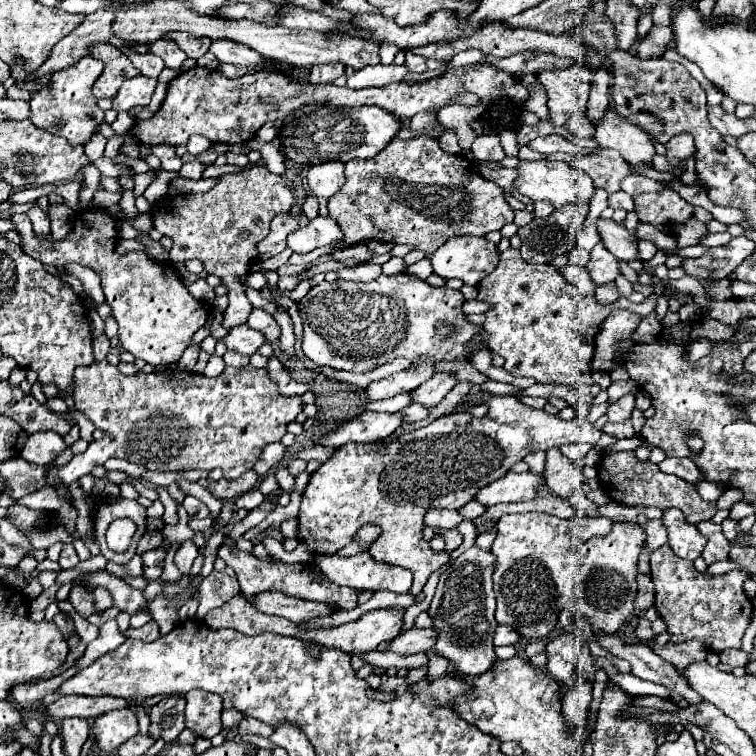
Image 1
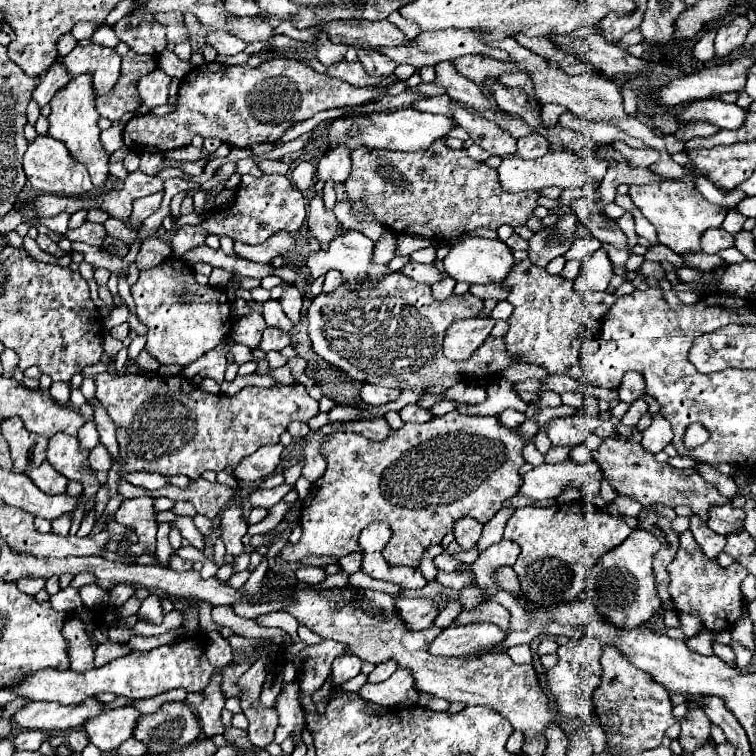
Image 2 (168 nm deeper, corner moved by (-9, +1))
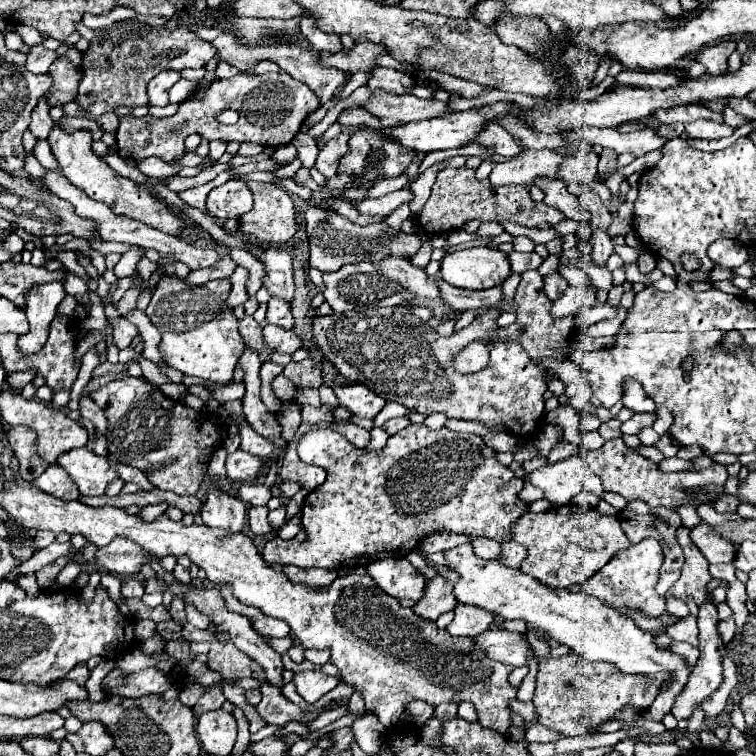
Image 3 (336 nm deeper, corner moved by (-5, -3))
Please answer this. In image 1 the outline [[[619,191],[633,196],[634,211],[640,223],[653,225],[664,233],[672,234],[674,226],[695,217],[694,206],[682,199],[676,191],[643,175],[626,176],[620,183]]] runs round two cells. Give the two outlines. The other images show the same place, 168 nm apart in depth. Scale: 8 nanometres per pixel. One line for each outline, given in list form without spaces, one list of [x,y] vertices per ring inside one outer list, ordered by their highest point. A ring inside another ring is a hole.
[[[629,174],[625,180],[620,183],[619,191],[624,191],[624,193],[635,196],[641,193],[659,191],[664,188],[665,186],[663,186],[661,182],[655,181],[654,179],[648,179],[648,177],[640,174]]]
[[[670,188],[641,193],[633,196],[633,200],[638,221],[653,225],[667,234],[672,234],[674,226],[695,217],[694,206]]]

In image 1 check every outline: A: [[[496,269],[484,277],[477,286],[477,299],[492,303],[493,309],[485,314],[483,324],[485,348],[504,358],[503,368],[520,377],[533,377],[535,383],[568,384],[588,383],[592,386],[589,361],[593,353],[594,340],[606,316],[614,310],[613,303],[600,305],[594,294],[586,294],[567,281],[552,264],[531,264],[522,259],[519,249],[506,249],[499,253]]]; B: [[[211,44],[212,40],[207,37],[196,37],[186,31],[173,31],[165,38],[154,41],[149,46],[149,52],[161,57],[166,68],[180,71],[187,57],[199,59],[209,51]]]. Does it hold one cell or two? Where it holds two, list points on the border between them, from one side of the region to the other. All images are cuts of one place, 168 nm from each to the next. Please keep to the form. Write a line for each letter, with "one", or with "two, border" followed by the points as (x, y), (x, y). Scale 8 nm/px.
A: one
B: two, border (165, 38), (171, 38), (187, 56)

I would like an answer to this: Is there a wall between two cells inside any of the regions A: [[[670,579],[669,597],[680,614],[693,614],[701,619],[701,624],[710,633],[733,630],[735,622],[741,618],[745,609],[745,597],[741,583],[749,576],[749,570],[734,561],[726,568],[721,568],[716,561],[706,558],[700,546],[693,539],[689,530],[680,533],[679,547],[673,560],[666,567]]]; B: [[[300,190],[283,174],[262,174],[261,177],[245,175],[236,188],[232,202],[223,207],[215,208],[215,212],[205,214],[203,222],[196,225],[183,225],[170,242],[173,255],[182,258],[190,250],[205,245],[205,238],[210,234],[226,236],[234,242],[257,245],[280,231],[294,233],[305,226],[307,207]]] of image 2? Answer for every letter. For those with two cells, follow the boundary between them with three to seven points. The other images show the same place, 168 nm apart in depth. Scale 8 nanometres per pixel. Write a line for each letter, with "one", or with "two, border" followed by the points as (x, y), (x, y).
A: one
B: one

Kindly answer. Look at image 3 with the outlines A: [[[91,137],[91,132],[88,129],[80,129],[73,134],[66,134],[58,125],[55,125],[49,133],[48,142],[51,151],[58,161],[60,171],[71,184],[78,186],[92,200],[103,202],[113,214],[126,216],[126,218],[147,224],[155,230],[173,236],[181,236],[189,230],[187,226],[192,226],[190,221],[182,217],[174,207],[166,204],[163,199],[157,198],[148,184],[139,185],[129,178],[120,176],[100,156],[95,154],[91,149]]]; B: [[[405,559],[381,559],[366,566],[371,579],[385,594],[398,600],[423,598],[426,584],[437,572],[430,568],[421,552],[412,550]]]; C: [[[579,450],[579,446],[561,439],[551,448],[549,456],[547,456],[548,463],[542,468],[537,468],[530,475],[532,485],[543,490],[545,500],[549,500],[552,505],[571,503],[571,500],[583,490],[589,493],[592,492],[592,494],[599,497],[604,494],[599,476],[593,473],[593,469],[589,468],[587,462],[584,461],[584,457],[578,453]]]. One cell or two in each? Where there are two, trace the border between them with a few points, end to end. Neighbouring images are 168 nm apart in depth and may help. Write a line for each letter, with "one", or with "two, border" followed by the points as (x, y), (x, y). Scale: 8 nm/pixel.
A: one
B: two, border (406, 557), (417, 569), (427, 581)
C: two, border (577, 453), (575, 452), (559, 461), (548, 463)

